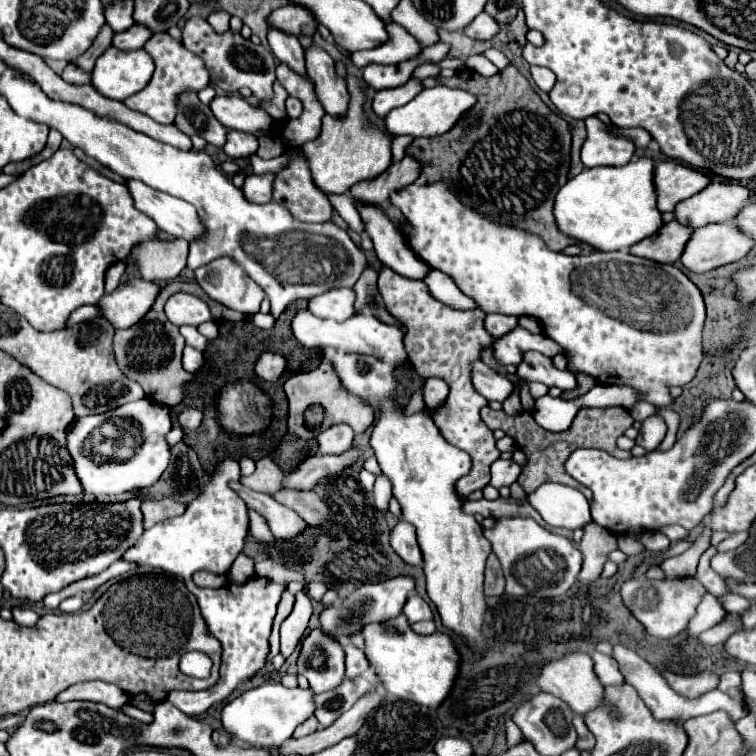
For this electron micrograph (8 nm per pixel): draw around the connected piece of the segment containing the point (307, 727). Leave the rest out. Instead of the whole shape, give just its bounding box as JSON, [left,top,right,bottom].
[293,716,321,738]

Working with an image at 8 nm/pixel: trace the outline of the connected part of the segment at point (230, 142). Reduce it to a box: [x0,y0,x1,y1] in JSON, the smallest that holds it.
[223,130,257,158]

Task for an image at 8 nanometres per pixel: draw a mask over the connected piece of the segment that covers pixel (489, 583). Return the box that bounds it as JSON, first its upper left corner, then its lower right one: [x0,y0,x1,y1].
[485,552,505,596]

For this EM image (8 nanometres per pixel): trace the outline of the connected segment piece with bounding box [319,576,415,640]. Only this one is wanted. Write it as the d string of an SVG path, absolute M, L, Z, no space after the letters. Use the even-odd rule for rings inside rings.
M397 576L397 578L385 580L381 584L373 584L373 586L359 586L343 602L323 608L319 614L319 626L327 636L331 636L335 640L343 640L347 636L361 634L365 624L373 624L373 622L381 624L381 622L387 622L389 618L399 616L405 600L407 600L407 594L413 588L415 588L415 582L409 576Z

